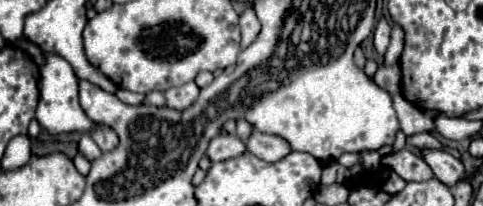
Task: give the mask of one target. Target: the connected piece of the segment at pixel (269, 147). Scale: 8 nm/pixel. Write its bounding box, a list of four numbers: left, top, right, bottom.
[246,131,290,163]

